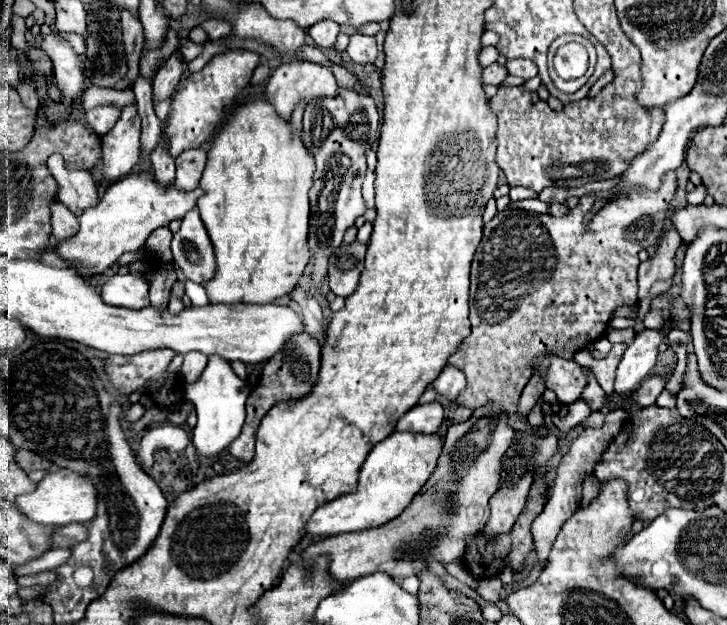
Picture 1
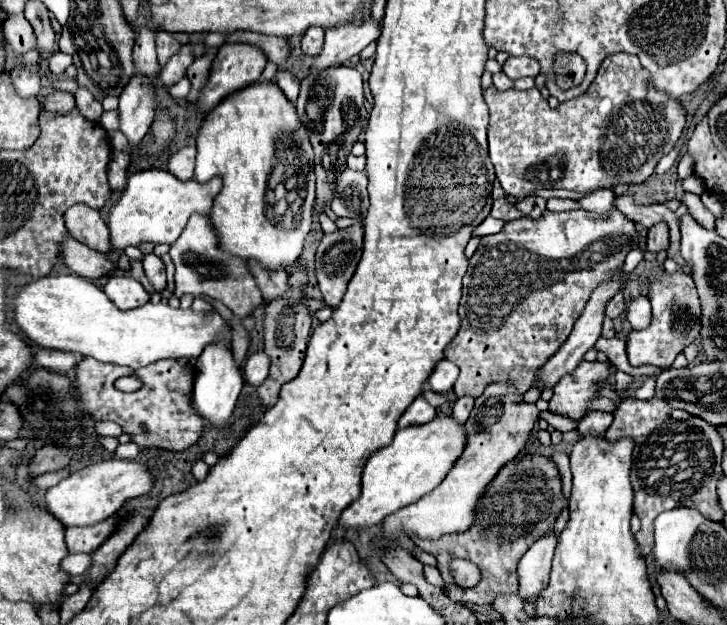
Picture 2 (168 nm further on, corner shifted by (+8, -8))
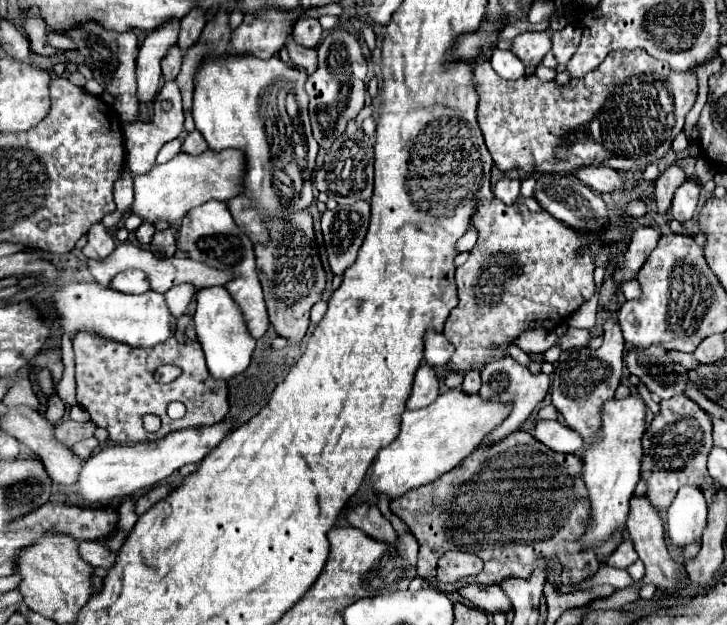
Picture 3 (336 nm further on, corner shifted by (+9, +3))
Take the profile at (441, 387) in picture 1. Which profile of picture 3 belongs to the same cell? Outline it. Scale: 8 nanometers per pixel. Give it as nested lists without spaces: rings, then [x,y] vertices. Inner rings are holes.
[[[428,331],[424,337],[424,361],[430,367],[446,367],[454,355],[454,345],[442,337],[442,333]]]

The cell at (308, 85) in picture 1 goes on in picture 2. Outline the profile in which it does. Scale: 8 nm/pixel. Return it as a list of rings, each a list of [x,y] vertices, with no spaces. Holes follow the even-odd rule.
[[[367,16],[363,24],[339,24],[339,28],[323,28],[325,46],[315,58],[317,64],[311,66],[307,74],[317,74],[329,66],[345,64],[349,58],[357,56],[367,44],[375,42],[381,34],[381,24],[373,16]]]

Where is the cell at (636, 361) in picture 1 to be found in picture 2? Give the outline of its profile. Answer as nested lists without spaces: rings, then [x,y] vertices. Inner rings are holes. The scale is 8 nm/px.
[[[655,268],[649,274],[649,300],[653,306],[651,324],[643,330],[631,330],[627,334],[627,356],[631,366],[653,364],[661,368],[671,368],[677,354],[681,354],[691,342],[699,338],[701,300],[695,282],[689,274],[685,274],[683,270],[669,274],[663,268]],[[669,320],[671,320],[671,328],[669,328]]]

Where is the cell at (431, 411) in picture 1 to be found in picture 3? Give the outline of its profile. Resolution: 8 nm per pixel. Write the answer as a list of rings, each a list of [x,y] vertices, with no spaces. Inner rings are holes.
[[[422,363],[420,369],[416,371],[412,395],[410,395],[408,403],[406,403],[406,409],[426,407],[426,405],[430,405],[436,397],[438,397],[438,379],[436,379],[436,371],[430,369],[430,365]]]

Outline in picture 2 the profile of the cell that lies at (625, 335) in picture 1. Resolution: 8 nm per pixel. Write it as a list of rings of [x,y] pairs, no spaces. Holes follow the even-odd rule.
[[[599,338],[593,346],[595,350],[607,354],[607,358],[611,360],[613,366],[617,366],[619,370],[623,370],[626,374],[631,374],[635,378],[641,378],[641,376],[657,376],[659,372],[663,372],[661,368],[657,366],[631,366],[627,362],[627,351],[626,351],[626,342],[624,340],[619,340],[619,338]]]

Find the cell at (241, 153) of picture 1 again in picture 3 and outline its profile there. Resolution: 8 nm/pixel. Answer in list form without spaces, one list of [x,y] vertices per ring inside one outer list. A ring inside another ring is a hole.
[[[276,55],[276,57],[272,57],[272,59],[268,59],[268,61],[262,61],[262,59],[258,59],[258,57],[222,57],[222,59],[218,59],[218,61],[210,61],[210,65],[206,65],[206,67],[202,67],[202,73],[198,73],[198,85],[196,85],[196,91],[194,91],[194,107],[192,107],[192,115],[194,115],[194,121],[196,121],[196,129],[202,133],[202,137],[206,139],[206,143],[208,143],[208,149],[210,151],[222,151],[222,149],[228,149],[228,147],[232,147],[232,149],[240,149],[242,153],[244,153],[244,157],[246,157],[246,169],[244,169],[244,177],[242,177],[242,193],[244,195],[248,195],[250,197],[250,205],[252,205],[252,209],[256,209],[256,213],[262,217],[262,221],[264,219],[274,219],[274,217],[280,217],[280,215],[290,215],[290,213],[296,213],[296,211],[304,211],[304,209],[308,209],[310,205],[312,205],[312,201],[314,201],[314,193],[312,193],[312,169],[310,167],[306,167],[304,171],[302,171],[302,179],[304,179],[304,189],[298,193],[298,197],[294,199],[294,201],[282,201],[282,197],[274,191],[274,187],[272,187],[272,167],[270,167],[270,145],[274,143],[274,135],[280,135],[280,133],[290,133],[290,135],[296,135],[296,137],[290,137],[288,141],[284,141],[284,143],[288,143],[288,147],[292,149],[296,149],[296,151],[300,151],[302,153],[302,157],[306,157],[306,161],[314,161],[316,159],[316,155],[318,155],[318,143],[314,141],[314,137],[312,137],[312,127],[310,127],[310,117],[308,117],[308,97],[306,97],[306,91],[304,91],[304,83],[306,83],[306,71],[296,71],[294,67],[288,67],[286,63],[282,63],[280,61],[280,57]]]

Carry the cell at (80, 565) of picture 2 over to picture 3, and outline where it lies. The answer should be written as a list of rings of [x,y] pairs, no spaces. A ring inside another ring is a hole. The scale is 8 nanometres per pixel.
[[[80,541],[78,553],[92,567],[104,567],[104,569],[108,569],[116,557],[116,553],[108,551],[100,541]]]

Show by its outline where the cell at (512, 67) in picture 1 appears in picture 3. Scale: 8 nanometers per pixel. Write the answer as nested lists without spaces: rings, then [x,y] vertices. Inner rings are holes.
[[[522,33],[512,41],[510,51],[524,63],[536,67],[550,51],[552,41],[548,33]]]

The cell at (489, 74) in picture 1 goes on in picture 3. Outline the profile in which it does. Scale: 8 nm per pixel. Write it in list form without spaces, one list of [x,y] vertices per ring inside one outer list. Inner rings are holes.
[[[494,49],[492,57],[490,57],[490,63],[502,79],[520,79],[524,75],[522,61],[518,61],[518,57],[514,57],[510,51]]]

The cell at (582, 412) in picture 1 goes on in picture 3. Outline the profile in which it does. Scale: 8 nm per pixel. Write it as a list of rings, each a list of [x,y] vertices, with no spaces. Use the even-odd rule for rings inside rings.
[[[538,421],[534,437],[554,451],[578,453],[582,449],[582,437],[560,421]]]

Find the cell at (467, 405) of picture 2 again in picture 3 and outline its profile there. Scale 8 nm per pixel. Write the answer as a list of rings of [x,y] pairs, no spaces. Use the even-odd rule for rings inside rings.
[[[480,371],[466,373],[464,383],[462,383],[462,391],[464,393],[478,393],[478,389],[480,389]]]

